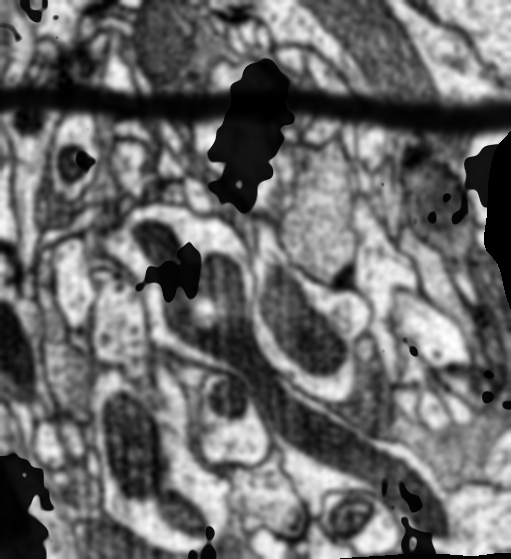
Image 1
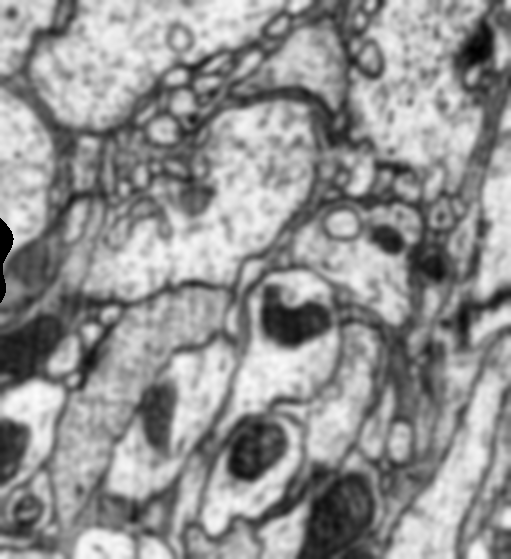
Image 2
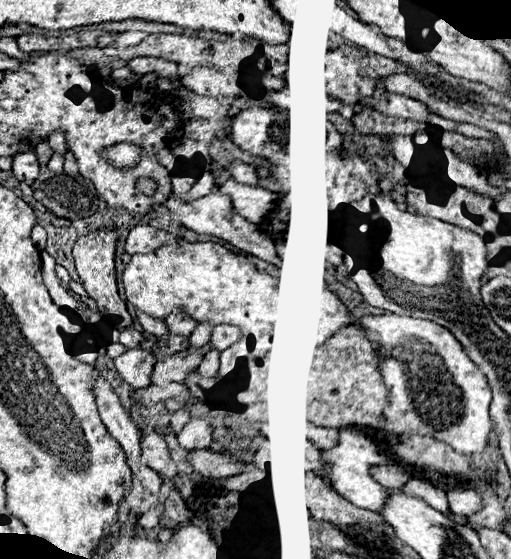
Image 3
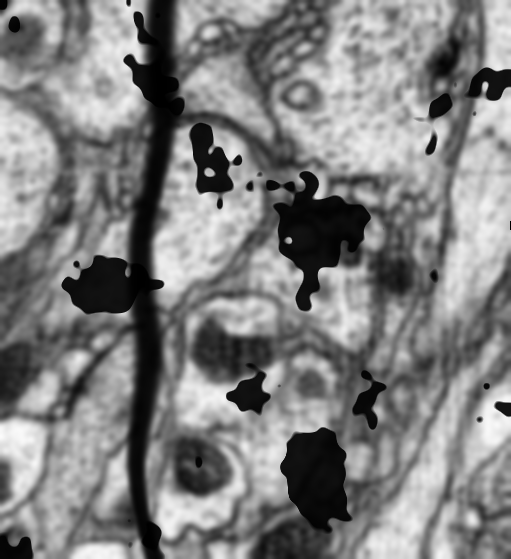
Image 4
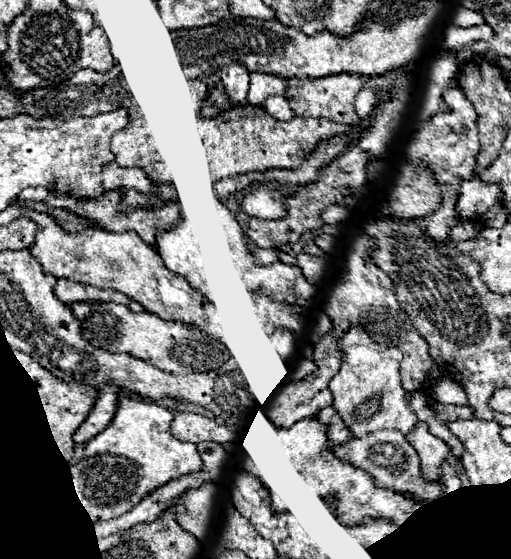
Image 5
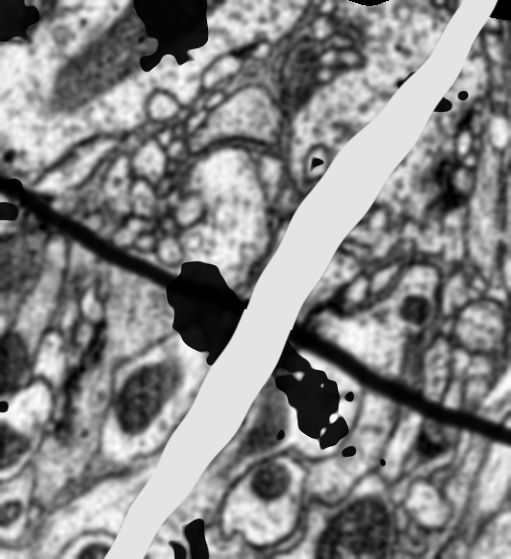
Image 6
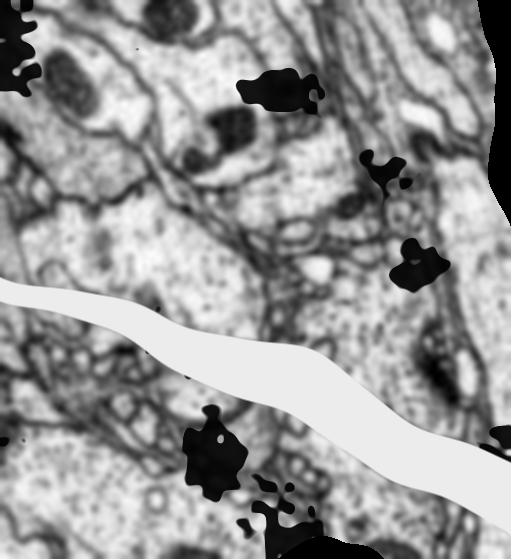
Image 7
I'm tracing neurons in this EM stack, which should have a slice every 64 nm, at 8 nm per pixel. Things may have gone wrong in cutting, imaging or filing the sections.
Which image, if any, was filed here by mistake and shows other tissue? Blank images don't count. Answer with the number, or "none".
5

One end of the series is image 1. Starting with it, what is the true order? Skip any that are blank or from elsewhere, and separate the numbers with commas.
1, 3, 6, 7, 2, 4

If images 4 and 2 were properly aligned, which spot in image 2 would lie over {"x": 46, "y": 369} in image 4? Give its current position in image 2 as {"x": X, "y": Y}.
{"x": 65, "y": 341}

